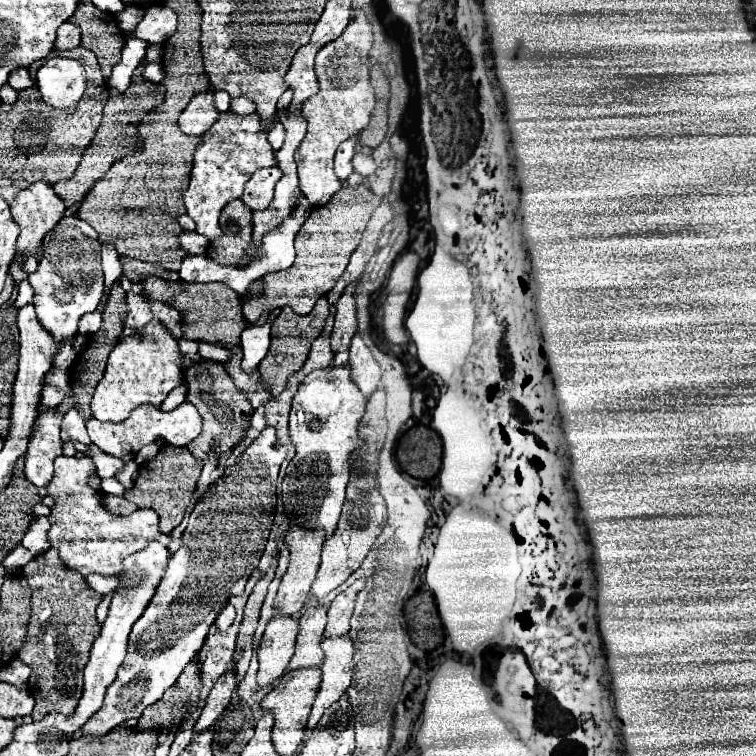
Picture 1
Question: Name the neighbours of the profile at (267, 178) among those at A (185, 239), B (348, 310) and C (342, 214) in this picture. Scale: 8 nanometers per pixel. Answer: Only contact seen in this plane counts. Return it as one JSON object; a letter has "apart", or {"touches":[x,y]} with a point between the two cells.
{"A":"apart","B":"apart","C":"apart"}

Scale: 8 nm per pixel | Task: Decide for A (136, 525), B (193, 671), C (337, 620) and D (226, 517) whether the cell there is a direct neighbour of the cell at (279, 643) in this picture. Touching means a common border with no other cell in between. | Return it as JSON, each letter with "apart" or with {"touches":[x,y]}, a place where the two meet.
{"A":"apart","B":"apart","C":"apart","D":"apart"}

